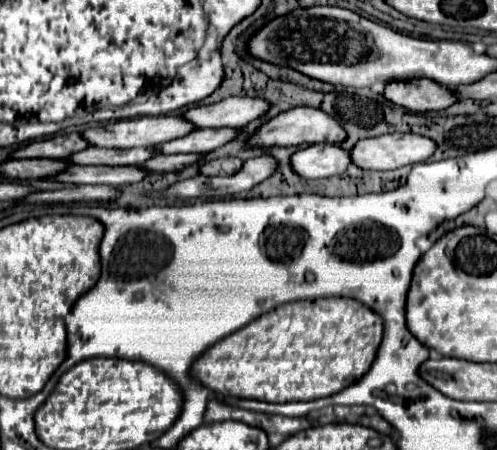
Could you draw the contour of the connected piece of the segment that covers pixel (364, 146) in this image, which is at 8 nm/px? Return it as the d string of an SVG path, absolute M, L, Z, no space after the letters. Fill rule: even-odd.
M391 133L361 139L349 151L351 163L359 169L389 171L413 163L423 163L433 155L433 141L411 133Z

